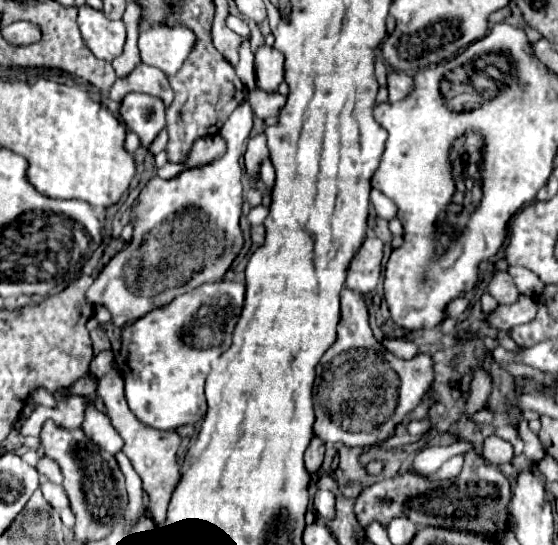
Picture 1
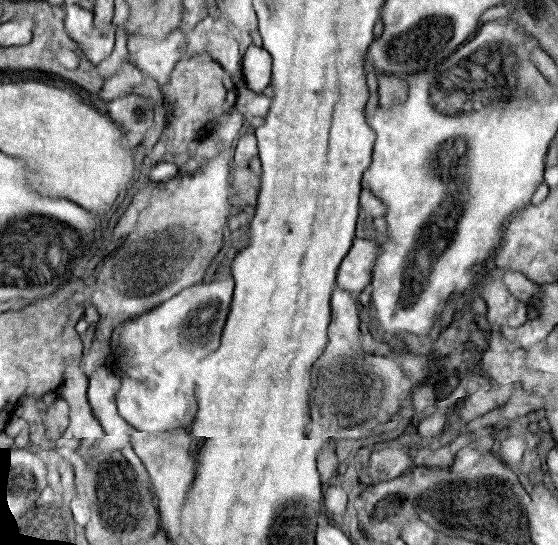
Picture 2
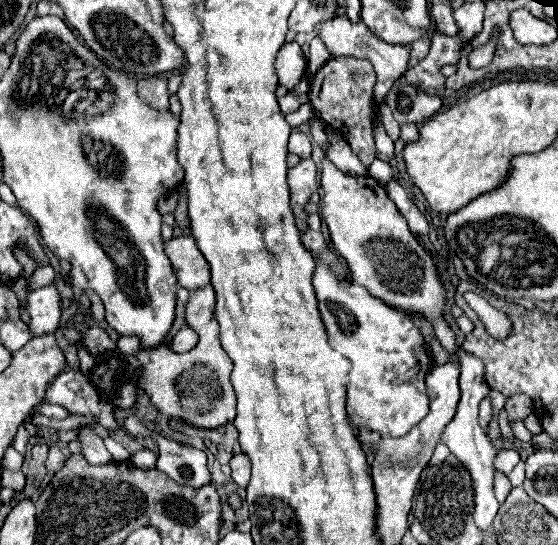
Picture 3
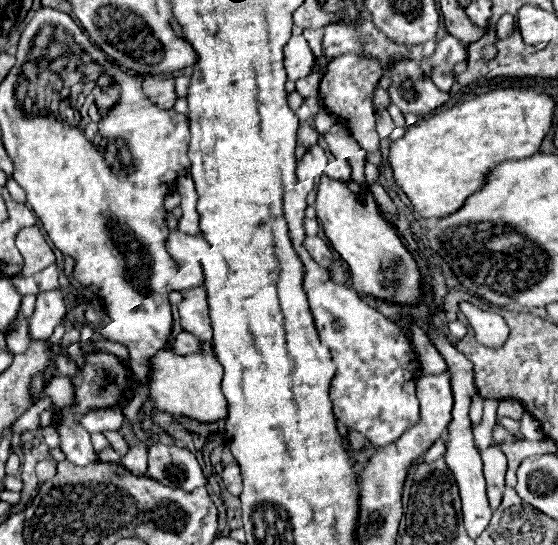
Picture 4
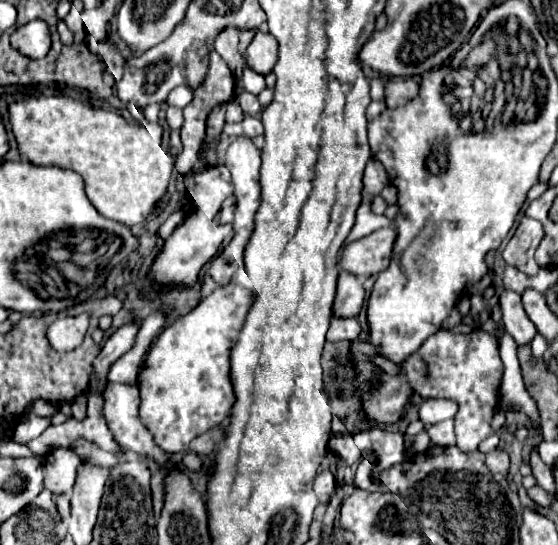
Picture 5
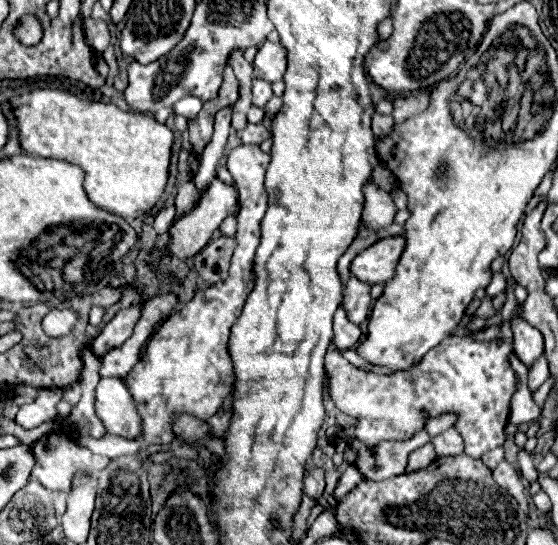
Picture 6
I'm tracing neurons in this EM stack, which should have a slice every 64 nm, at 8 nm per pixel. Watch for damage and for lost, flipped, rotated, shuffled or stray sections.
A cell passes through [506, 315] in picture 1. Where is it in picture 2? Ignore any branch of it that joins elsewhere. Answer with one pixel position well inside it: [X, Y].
[522, 313]

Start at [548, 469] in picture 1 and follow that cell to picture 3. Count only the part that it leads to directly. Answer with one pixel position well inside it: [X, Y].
[11, 461]

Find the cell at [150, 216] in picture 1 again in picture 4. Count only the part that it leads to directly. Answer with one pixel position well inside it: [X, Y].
[379, 266]

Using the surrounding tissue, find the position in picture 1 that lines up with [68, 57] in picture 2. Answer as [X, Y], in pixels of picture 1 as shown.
[79, 55]

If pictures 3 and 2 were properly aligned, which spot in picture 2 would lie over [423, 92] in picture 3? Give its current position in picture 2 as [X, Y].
[123, 94]

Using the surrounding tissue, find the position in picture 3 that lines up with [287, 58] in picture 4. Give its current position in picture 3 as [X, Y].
[280, 63]

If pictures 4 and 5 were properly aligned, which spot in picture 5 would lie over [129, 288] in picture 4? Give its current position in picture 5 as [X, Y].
[429, 284]

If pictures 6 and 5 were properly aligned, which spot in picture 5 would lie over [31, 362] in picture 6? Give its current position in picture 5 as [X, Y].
[37, 371]

